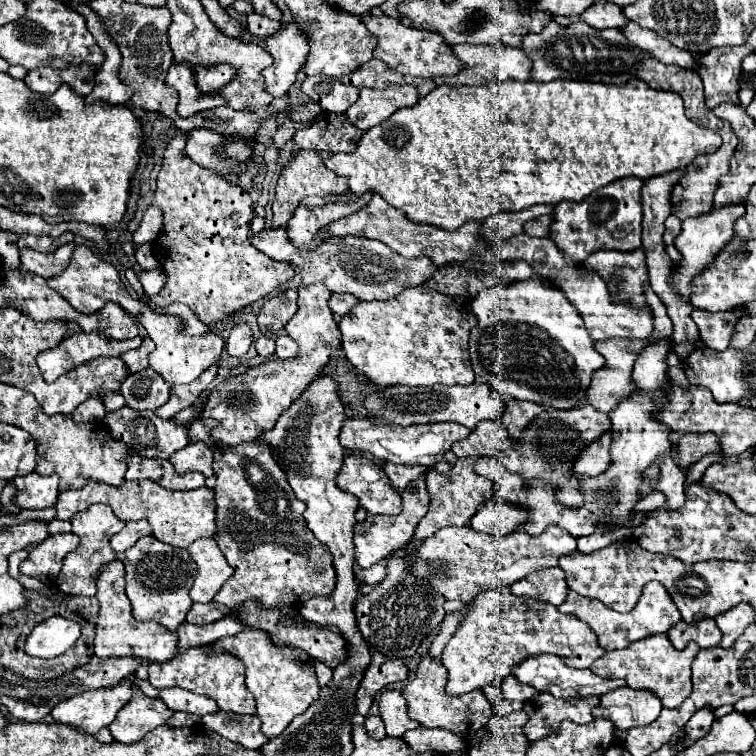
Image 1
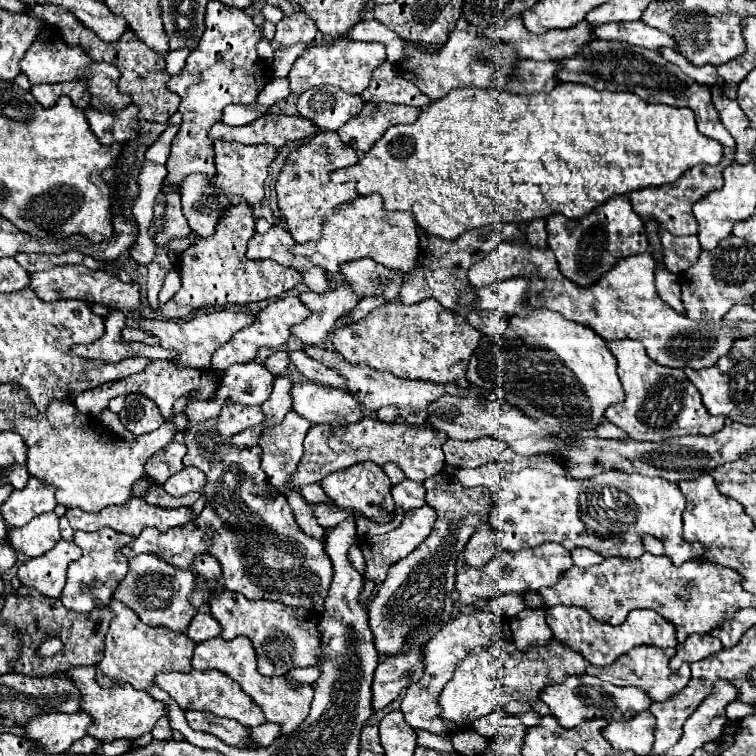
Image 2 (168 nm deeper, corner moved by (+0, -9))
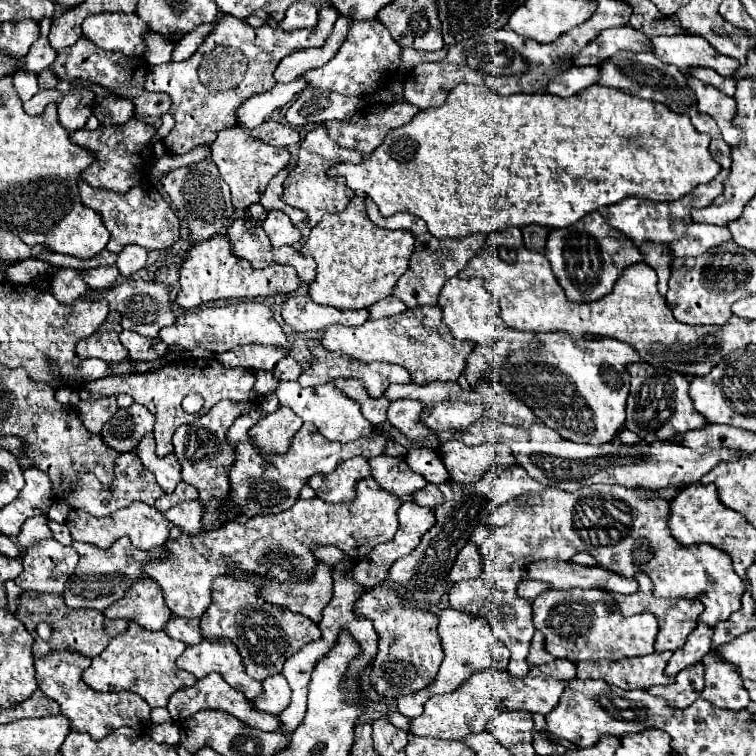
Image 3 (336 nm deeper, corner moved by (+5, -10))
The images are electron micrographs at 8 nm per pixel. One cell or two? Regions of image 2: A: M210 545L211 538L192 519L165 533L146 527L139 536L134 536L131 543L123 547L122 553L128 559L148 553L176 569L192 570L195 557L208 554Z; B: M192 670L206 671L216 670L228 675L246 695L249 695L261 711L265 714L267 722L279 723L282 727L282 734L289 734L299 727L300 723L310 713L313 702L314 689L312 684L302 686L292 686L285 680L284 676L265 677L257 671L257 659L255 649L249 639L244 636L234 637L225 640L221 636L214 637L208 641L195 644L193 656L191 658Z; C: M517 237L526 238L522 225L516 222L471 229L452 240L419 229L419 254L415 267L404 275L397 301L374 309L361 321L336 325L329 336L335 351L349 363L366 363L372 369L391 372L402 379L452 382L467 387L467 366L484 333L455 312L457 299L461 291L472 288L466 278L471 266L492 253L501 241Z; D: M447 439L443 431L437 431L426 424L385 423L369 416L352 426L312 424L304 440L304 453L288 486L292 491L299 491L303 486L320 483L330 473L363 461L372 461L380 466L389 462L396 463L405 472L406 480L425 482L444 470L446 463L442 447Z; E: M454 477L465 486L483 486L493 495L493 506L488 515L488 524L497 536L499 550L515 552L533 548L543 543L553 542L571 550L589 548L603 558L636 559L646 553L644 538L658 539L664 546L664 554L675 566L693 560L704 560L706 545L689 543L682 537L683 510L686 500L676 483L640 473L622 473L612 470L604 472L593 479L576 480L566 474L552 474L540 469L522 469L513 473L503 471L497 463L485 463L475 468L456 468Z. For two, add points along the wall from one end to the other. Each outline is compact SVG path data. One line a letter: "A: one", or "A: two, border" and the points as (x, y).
A: one
B: one
C: two, border (397, 301), (408, 305), (416, 303), (423, 298), (432, 297), (454, 311)
D: one
E: one

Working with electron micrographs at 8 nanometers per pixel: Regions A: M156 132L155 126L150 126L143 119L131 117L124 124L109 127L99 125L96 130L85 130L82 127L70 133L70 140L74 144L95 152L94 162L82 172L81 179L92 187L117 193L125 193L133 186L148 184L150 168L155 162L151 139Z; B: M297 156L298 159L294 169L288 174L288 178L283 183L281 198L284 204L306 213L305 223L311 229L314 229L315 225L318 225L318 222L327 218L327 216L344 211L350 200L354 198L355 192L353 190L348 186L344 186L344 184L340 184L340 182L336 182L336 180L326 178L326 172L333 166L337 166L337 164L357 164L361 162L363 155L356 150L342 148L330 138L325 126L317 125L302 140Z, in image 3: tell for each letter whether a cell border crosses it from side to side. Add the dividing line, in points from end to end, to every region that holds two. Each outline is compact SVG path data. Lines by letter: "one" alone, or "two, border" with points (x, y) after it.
A: one
B: one

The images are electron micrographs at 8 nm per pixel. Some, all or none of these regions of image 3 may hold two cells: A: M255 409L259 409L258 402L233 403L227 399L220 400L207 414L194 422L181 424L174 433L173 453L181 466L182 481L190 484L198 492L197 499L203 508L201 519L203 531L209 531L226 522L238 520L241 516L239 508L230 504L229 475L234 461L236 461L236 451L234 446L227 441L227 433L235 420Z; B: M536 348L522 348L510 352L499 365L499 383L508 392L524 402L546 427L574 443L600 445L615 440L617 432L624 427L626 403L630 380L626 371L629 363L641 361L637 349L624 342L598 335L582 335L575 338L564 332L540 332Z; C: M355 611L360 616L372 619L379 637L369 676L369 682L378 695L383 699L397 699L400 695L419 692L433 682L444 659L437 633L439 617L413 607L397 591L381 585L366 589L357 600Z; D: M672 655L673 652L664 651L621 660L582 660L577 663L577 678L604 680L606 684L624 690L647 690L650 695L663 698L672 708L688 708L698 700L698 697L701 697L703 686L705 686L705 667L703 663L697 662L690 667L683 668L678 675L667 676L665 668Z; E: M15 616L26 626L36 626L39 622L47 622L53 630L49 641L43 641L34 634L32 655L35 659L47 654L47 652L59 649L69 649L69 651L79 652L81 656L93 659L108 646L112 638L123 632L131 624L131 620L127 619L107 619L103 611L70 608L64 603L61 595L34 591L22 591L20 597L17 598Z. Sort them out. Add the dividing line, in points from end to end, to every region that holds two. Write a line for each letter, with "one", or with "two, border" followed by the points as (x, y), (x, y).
A: one
B: one
C: one
D: two, border (675, 676), (672, 682), (656, 684), (647, 690)
E: one

